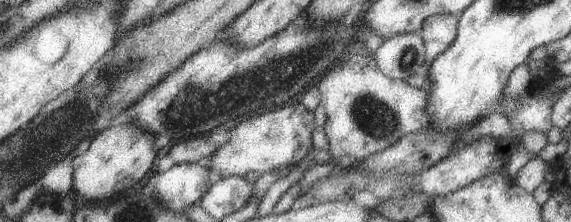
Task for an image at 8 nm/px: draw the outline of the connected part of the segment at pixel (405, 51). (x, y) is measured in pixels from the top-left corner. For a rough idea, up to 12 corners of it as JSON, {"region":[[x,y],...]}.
{"region":[[419,33],[385,39],[371,57],[406,81],[425,61]]}

